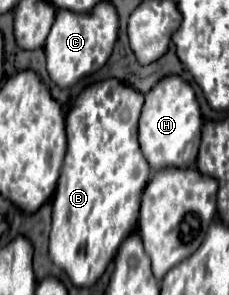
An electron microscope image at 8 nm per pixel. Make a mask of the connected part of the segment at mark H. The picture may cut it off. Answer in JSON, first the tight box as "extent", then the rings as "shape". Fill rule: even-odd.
{"extent":[140,75,202,171],"shape":[[[170,75],[170,77],[164,77],[148,95],[146,95],[146,103],[144,103],[144,109],[142,109],[142,115],[140,115],[140,147],[142,147],[142,153],[146,157],[146,161],[150,163],[150,167],[154,171],[160,171],[160,169],[166,169],[166,167],[190,167],[190,161],[186,159],[186,147],[190,143],[194,143],[198,139],[200,143],[200,133],[202,133],[202,113],[200,113],[200,105],[198,105],[198,99],[196,99],[196,93],[194,89],[180,77],[176,75]]]}

